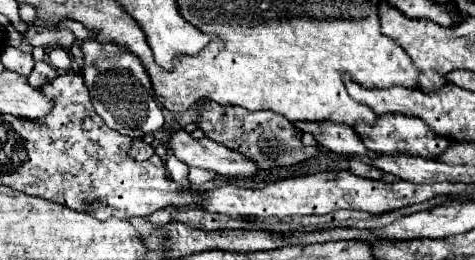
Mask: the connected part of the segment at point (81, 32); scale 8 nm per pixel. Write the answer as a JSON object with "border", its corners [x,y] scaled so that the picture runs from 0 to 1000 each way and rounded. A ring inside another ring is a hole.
{"border":[[[128,77],[124,100],[141,100],[145,115],[154,115],[162,154],[183,154],[187,138],[200,138],[200,123],[187,123],[171,85],[158,85],[158,77]]]}

